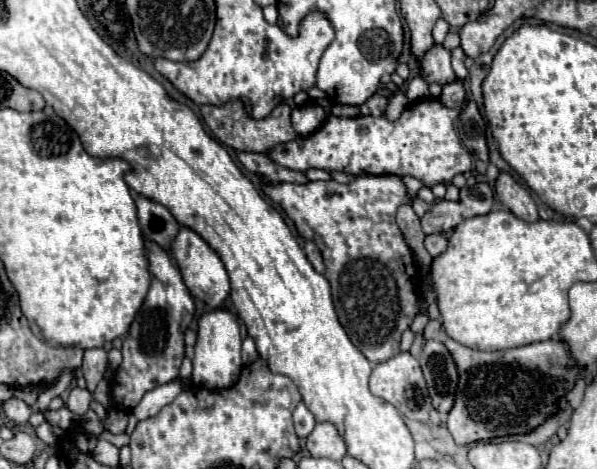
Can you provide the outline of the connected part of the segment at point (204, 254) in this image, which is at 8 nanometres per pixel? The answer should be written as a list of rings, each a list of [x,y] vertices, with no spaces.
[[[189,227],[179,229],[177,237],[171,243],[171,255],[173,255],[173,259],[181,271],[181,277],[193,297],[201,299],[211,309],[227,305],[227,297],[229,297],[229,289],[231,289],[227,271],[225,271],[219,255],[193,229],[189,229]]]

